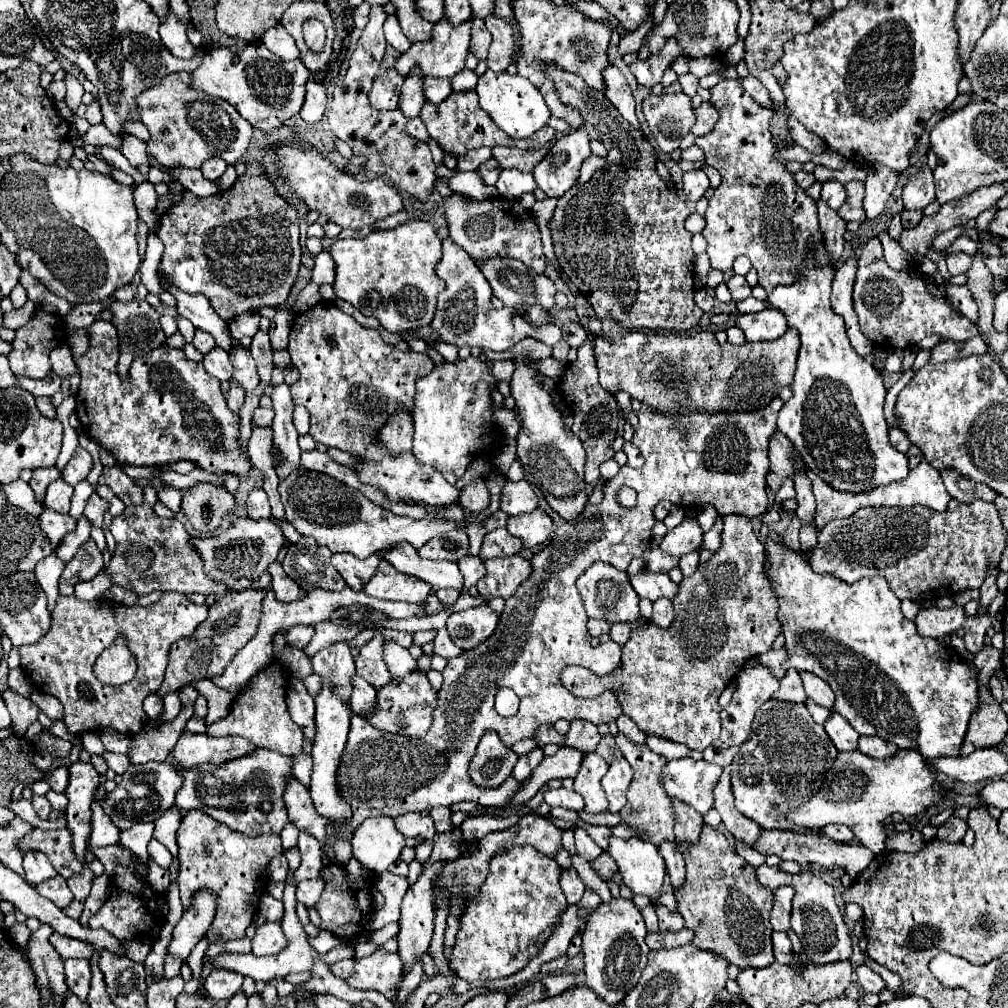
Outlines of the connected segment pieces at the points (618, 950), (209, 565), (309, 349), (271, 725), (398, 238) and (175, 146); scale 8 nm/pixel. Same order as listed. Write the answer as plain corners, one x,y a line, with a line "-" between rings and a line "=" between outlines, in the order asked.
613,897
601,903
587,919
583,931
583,953
585,953
585,985
593,989
609,1005
617,1005
637,985
641,971
647,965
649,947
645,943
645,923
641,911
633,899
=
235,517
227,531
217,537
189,537
189,543
195,545
195,551
203,559
203,567
211,579
223,583
231,593
249,589
261,573
265,573
267,565
277,559
279,549
285,545
283,531
271,519
251,519
251,517
=
323,303
295,315
287,351
293,367
299,371
297,383
291,385
293,401
305,405
311,413
309,435
351,455
367,451
367,427
379,431
397,403
413,409
415,381
433,369
425,353
397,351
381,339
377,329
365,329
339,307
=
273,661
259,673
255,673
245,691
241,691
231,703
231,715
225,719
207,725
207,735
213,737
229,737
239,735
255,743
255,747
267,747
283,755
297,755
303,747
303,733
291,721
287,705
285,705
285,689
287,689
287,673
289,669
281,661
=
411,219
389,231
373,231
363,239
341,239
331,247
335,259
335,295
349,301
367,317
375,317
387,331
403,333
429,325
435,317
443,279
435,275
441,241
431,223
=
189,73
167,75
157,87
141,93
137,105
141,121
151,133
147,151
163,167
201,167
213,155
233,165
245,155
253,133
253,127
227,101
189,89

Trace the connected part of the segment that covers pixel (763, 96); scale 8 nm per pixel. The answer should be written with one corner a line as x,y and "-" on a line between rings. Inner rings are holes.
753,75
741,79
741,85
743,85
745,91
747,91
755,101
759,101
763,107
769,107
769,109
775,107
773,101
771,101
771,97
769,97
769,91
767,91
767,89
763,87
763,83
761,83
759,79
755,79

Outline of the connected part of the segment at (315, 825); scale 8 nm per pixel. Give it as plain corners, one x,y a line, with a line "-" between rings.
291,779
287,789
285,789
283,799
285,799
287,811
289,811
291,823
295,823
301,831
311,833
319,841
325,841
327,819
317,815
317,811
313,809
313,801
309,797
309,789
303,787
297,779

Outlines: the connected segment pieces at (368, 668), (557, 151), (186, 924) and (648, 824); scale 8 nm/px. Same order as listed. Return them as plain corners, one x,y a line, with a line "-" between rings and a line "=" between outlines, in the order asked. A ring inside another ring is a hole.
371,609
369,617
359,623
359,627
363,627
363,629
373,629
375,635
365,647
359,649
361,653
355,659
357,675
367,679
367,683
371,683
371,687
375,687
375,689
385,687
391,681
391,675
389,675
389,671
385,667
385,661
383,661
383,655
381,655
381,643
385,639
393,639
403,647
413,645
413,633
397,631
397,629
385,629
381,625
377,625
377,621
381,621
381,619
385,619
385,615
377,609
=
575,129
559,137
545,159
533,169
537,187
543,189
549,197
561,197
577,183
581,163
589,155
589,135
585,129
=
199,891
195,895
193,905
187,911
183,911
181,921
173,929
173,939
167,947
167,953
171,957
187,961
191,949
205,937
213,913
215,913
215,897
211,895
211,891
=
617,733
615,741
623,757
633,767
633,783
631,783
631,789
627,791
627,805
619,811
621,823
633,829
639,839
647,839
657,847
665,841
675,841
675,835
673,835
675,813
673,813
669,795
663,791
663,783
659,783
659,771
663,771
663,763
667,763
667,759
663,759
661,755
655,755
647,745
633,743
623,733

